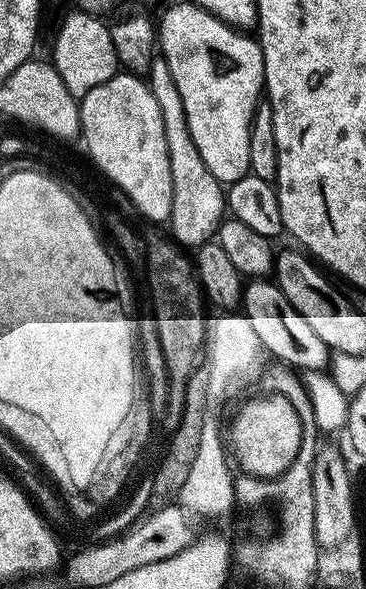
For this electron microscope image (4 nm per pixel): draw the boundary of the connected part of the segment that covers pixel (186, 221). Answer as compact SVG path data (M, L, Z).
M155 56L148 74L148 84L156 104L160 106L160 119L164 119L164 139L172 171L169 232L179 246L204 245L217 234L218 226L222 224L227 212L224 186L221 181L215 179L212 171L208 171L208 167L204 167L204 159L200 159L200 151L196 151L196 143L192 143L192 131L188 131L188 115L184 115L184 102L180 99L180 91L176 91L176 83L172 79L172 71L165 57Z

